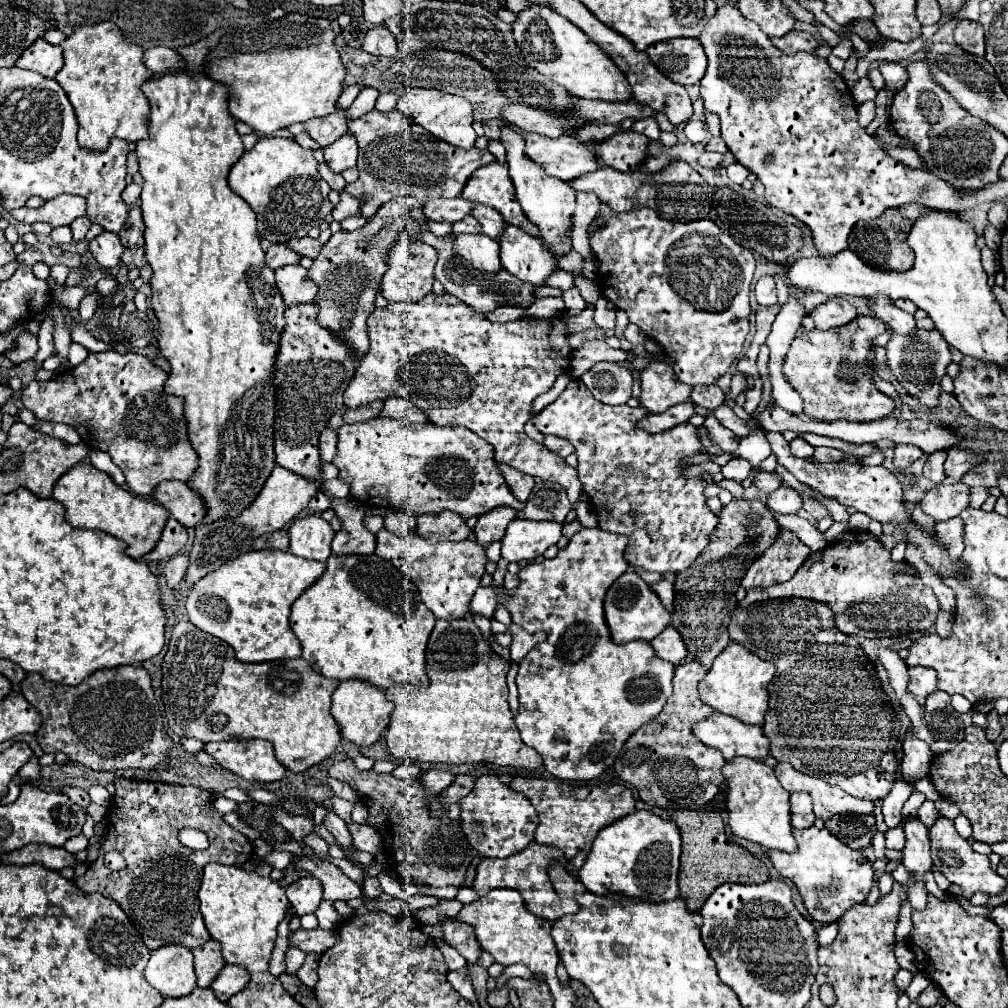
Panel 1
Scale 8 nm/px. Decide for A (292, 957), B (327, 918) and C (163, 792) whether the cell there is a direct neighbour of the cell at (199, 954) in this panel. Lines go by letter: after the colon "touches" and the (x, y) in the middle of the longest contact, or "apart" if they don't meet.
A: apart
B: apart
C: touches (201, 944)

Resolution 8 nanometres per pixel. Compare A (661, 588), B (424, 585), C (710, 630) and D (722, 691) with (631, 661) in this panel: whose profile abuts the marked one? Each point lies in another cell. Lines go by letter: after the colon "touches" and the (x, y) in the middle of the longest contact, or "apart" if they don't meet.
A: apart
B: touches (471, 599)
C: apart
D: apart

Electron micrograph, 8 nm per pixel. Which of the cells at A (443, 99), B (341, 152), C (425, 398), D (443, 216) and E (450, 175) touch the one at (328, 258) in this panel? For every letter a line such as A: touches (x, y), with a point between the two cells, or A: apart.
A: apart
B: apart
C: touches (367, 333)
D: touches (423, 211)
E: touches (394, 198)

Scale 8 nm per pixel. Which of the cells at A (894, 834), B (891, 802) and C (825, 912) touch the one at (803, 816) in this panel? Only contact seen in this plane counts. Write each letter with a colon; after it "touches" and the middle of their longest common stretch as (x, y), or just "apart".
A: apart
B: apart
C: touches (803, 828)

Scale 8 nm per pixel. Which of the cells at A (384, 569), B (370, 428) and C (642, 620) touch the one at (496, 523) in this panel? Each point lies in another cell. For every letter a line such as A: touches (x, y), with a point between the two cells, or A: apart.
A: apart
B: touches (499, 506)
C: apart

